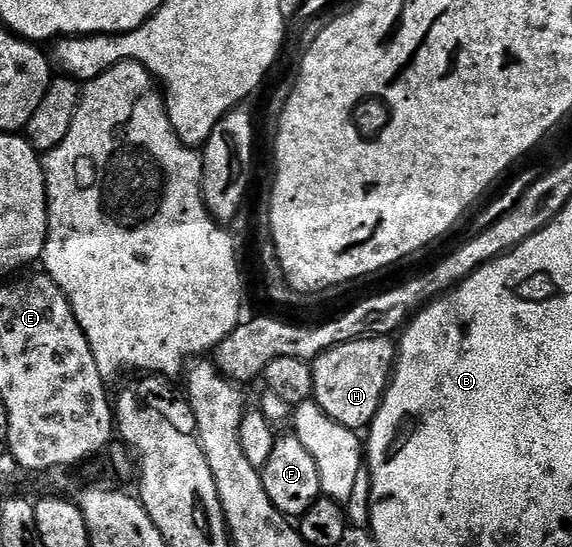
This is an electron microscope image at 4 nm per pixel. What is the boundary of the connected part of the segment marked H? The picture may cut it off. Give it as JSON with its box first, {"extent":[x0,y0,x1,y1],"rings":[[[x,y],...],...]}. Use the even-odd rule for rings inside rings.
{"extent":[312,337,395,433],"rings":[[[389,337],[356,339],[347,345],[332,347],[318,359],[312,360],[313,397],[319,409],[331,417],[331,421],[339,421],[339,425],[347,425],[347,429],[361,433],[372,423],[375,413],[379,413],[381,399],[385,395],[393,374],[395,362],[395,343]]]}

